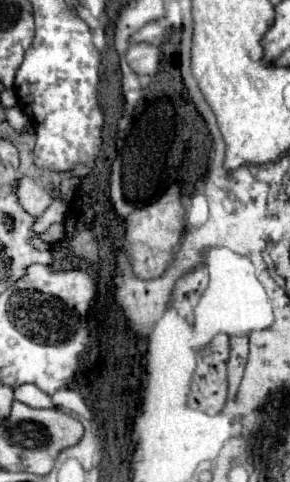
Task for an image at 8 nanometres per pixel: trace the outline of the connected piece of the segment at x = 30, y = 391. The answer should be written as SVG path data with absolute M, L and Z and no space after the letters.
M24 384L14 388L14 398L32 406L32 408L52 408L52 400L48 394L40 392L40 388L36 388L34 384Z

